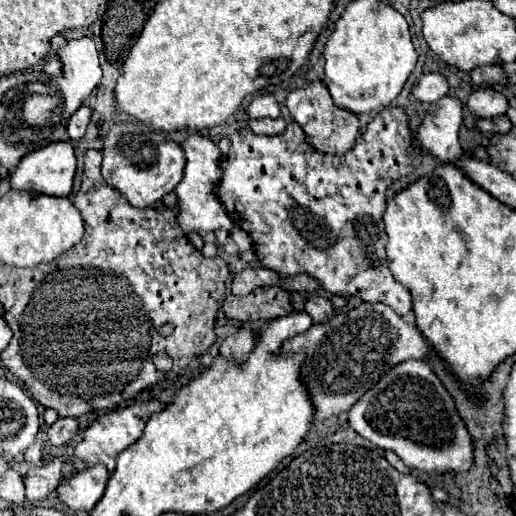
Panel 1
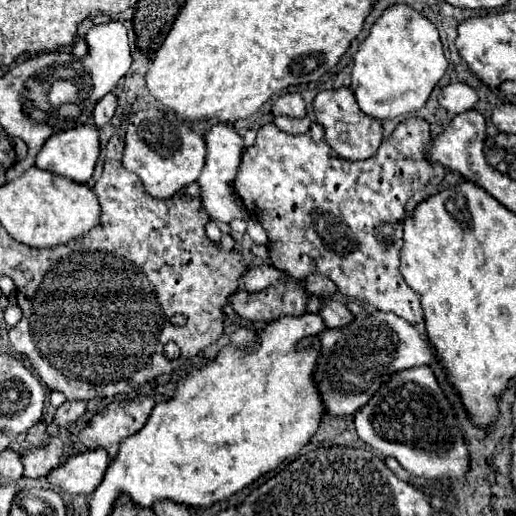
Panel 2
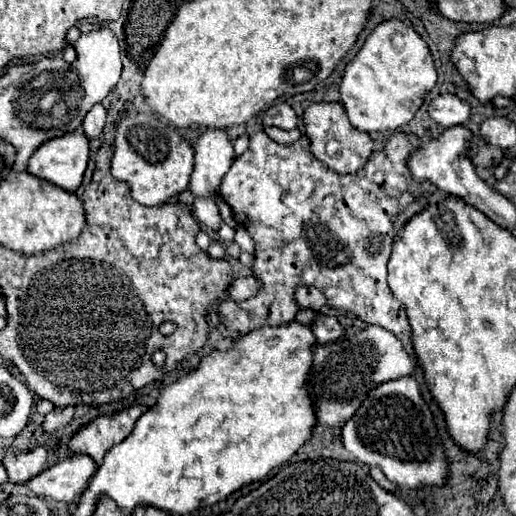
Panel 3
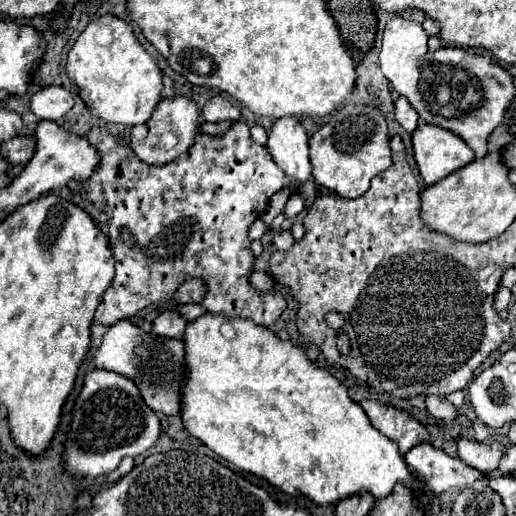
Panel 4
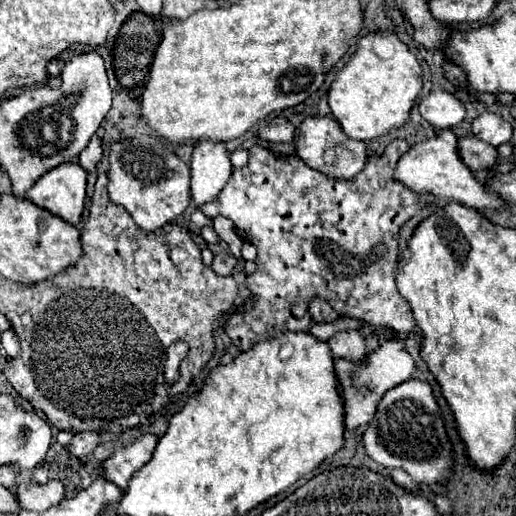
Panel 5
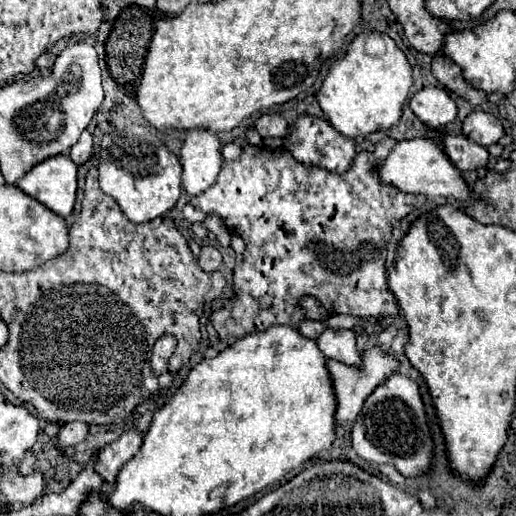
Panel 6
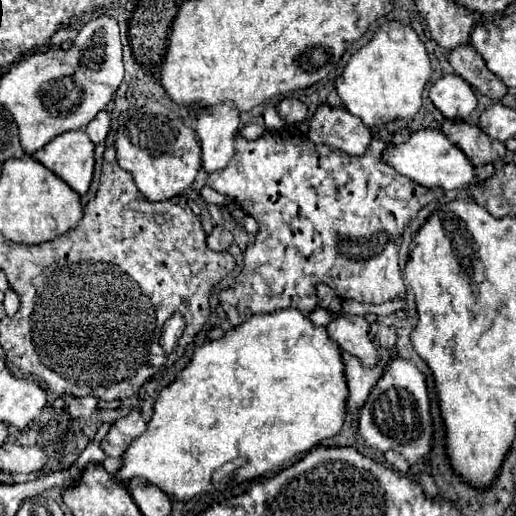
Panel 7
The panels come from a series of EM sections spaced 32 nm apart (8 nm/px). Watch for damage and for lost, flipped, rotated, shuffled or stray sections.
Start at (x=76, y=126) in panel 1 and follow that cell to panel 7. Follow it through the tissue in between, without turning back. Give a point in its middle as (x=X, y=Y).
(x=99, y=130)

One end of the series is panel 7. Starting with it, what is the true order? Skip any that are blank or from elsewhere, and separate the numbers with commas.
7, 6, 5, 4, 3, 2, 1

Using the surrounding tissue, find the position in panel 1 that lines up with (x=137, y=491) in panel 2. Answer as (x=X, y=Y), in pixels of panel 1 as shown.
(x=138, y=503)

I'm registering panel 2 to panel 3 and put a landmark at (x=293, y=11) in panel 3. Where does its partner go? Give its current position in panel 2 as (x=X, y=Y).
(x=301, y=0)

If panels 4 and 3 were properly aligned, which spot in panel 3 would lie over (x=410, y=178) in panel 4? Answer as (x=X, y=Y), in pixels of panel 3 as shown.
(x=90, y=186)

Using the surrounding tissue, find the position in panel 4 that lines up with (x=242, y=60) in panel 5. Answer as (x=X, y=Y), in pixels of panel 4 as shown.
(x=247, y=36)

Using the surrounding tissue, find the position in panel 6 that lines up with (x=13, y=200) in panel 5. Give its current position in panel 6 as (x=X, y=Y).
(x=4, y=192)

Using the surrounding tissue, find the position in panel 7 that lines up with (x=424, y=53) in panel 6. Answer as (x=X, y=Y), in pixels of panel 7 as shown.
(x=446, y=43)

